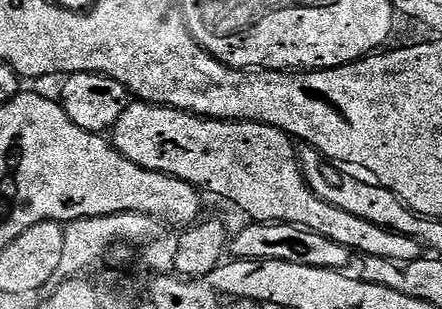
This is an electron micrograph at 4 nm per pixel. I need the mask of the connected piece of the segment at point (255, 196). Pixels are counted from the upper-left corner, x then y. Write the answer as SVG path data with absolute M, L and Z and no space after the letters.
M133 100L113 126L111 141L113 149L127 156L131 164L139 164L139 168L175 176L206 195L230 198L249 217L246 219L250 223L278 222L302 226L311 232L319 232L319 236L327 236L327 240L335 240L335 244L343 244L343 248L351 248L367 256L383 256L383 260L403 260L407 263L422 257L423 248L411 236L379 228L379 224L359 220L359 216L351 216L351 212L343 212L343 208L335 208L327 204L327 200L319 200L301 174L299 150L294 139L274 126L258 122L220 122L217 118L201 118L170 106L153 106L150 102Z

